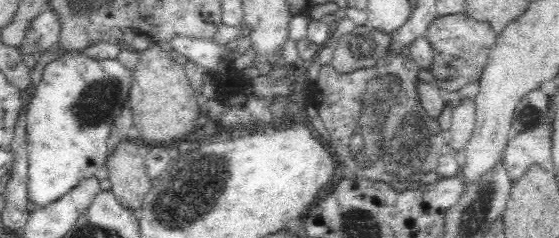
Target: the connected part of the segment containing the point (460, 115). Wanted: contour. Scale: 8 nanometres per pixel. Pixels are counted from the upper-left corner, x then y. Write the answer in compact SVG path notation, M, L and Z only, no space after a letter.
M462 98L452 112L452 126L445 132L449 150L454 153L463 150L474 132L476 104L473 98Z

